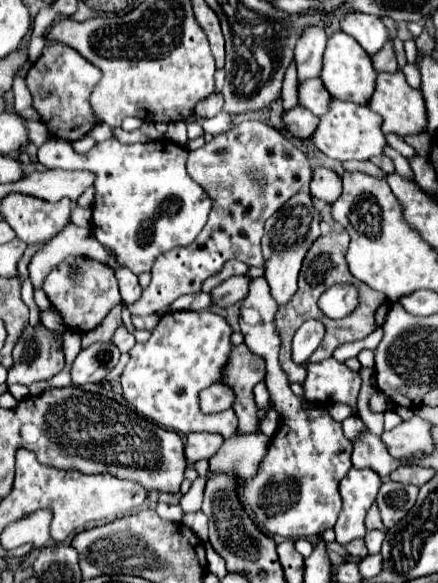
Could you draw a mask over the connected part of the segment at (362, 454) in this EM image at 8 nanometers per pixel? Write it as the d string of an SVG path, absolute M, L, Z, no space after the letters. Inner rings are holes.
M364 431L354 439L352 463L358 469L364 469L364 467L374 469L380 477L386 477L394 469L404 465L398 459L390 457L390 453L386 451L386 445L380 441L380 437L372 435L370 431Z

